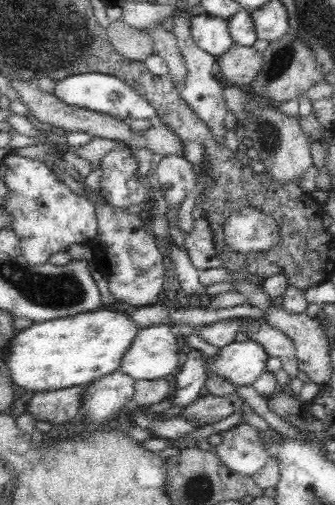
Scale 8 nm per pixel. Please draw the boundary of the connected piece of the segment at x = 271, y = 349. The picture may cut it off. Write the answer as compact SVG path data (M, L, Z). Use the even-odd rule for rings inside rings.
M251 317L234 318L237 323L237 340L254 338L267 356L277 356L282 362L281 371L288 373L290 378L299 374L298 360L293 343L277 328L272 327L264 319Z

